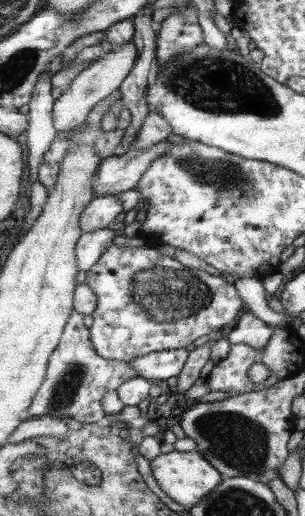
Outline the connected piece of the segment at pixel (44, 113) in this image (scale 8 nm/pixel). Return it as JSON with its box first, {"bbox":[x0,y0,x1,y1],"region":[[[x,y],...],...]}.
{"bbox":[27,68,57,183],"region":[[[45,68],[39,76],[39,80],[35,82],[35,89],[29,104],[29,125],[27,125],[27,147],[29,149],[29,167],[31,175],[29,175],[29,183],[37,181],[37,172],[39,172],[39,164],[43,154],[47,152],[57,131],[55,129],[52,109],[54,105],[53,97],[51,96],[51,75],[49,68]]]}

